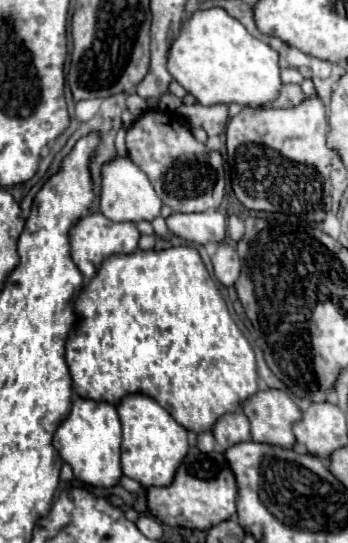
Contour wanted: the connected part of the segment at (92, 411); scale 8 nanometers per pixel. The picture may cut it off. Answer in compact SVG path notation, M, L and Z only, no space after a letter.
M74 396L70 414L62 420L62 424L54 432L54 448L68 462L74 470L74 476L98 488L110 488L118 484L122 470L120 470L120 420L116 408L108 402L96 402L90 398Z

